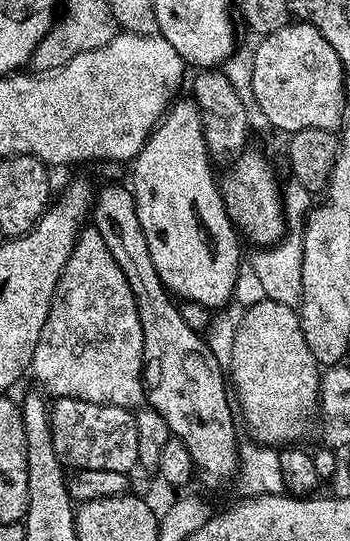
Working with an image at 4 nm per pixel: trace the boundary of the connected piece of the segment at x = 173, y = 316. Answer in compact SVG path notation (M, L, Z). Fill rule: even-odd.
M115 184L105 187L102 191L100 189L91 216L93 226L106 243L111 256L115 258L116 265L123 271L123 276L127 278L127 286L130 287L132 297L135 298L139 326L143 330L141 375L145 381L145 400L148 407L163 414L163 422L167 422L170 433L178 436L183 446L187 446L187 451L193 459L194 469L199 473L199 480L209 488L221 488L228 480L230 483L239 470L239 439L237 440L237 428L233 425L235 408L231 403L231 392L227 387L227 376L223 371L222 361L220 364L216 354L205 345L206 337L200 332L191 330L191 326L183 322L180 307L176 303L172 304L174 303L172 295L159 278L155 264L151 260L132 191L128 187L123 188Z

